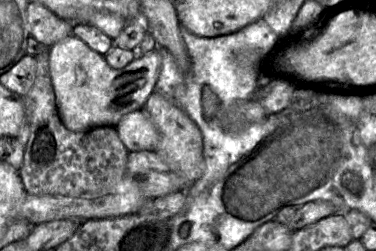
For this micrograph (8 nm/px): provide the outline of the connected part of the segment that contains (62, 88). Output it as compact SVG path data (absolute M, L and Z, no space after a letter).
M73 34L49 48L49 69L57 109L63 125L74 132L96 127L115 127L120 119L143 109L154 92L162 65L159 47L146 55L138 55L121 69L108 65L104 55L93 51Z

